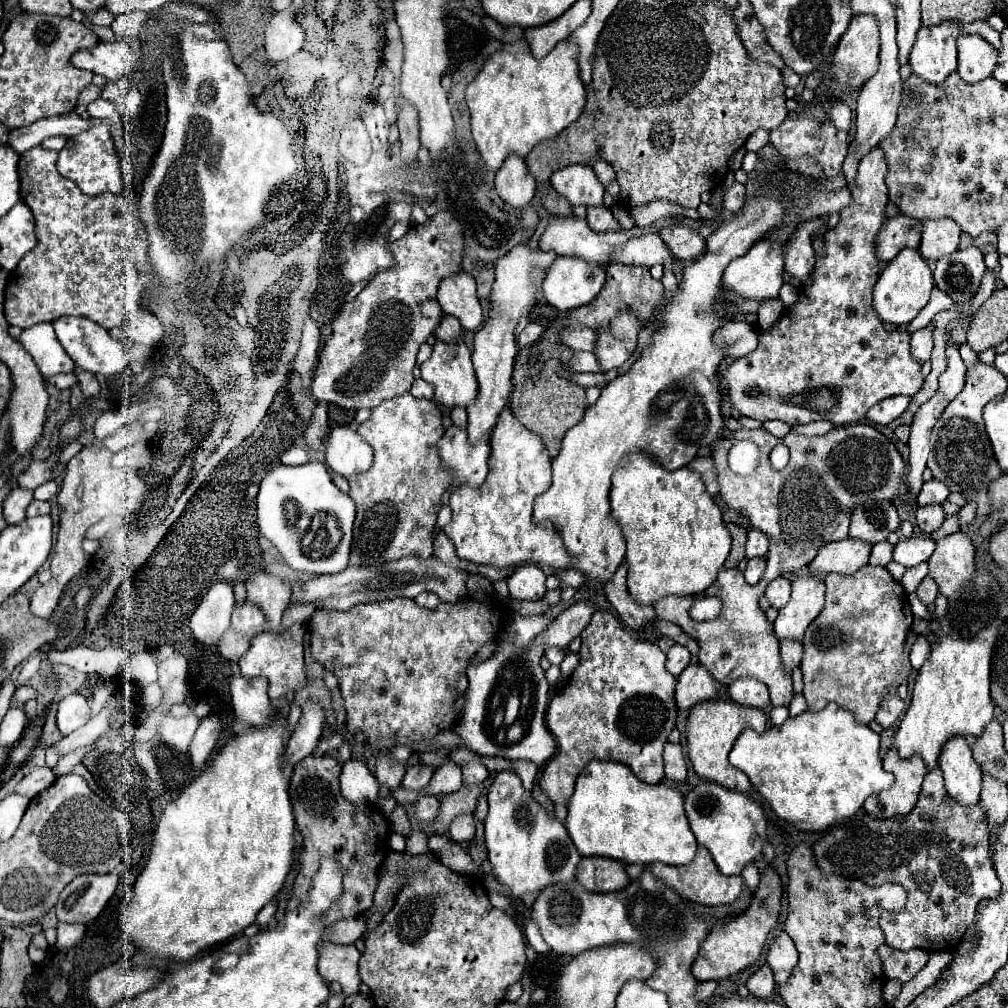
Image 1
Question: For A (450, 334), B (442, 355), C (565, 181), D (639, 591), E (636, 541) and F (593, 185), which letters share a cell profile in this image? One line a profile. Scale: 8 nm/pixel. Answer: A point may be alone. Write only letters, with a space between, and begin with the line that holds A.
A
B
C F
D E

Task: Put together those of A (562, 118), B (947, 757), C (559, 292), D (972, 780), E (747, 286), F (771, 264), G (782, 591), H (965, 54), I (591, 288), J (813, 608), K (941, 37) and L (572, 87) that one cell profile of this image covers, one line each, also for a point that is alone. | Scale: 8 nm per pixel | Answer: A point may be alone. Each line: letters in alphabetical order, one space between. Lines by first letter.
A L
B D
C I
E F
G
H
J
K

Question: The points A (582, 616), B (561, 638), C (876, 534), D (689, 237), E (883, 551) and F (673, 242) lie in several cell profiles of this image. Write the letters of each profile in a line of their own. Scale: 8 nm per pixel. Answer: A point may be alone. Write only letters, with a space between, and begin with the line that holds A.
A B
C
D F
E

